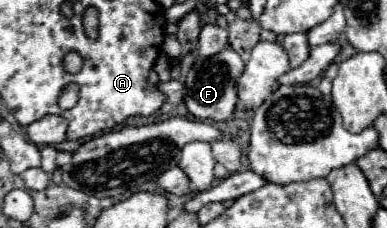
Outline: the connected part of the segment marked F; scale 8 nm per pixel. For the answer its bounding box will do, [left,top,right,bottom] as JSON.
[185,48,243,120]

